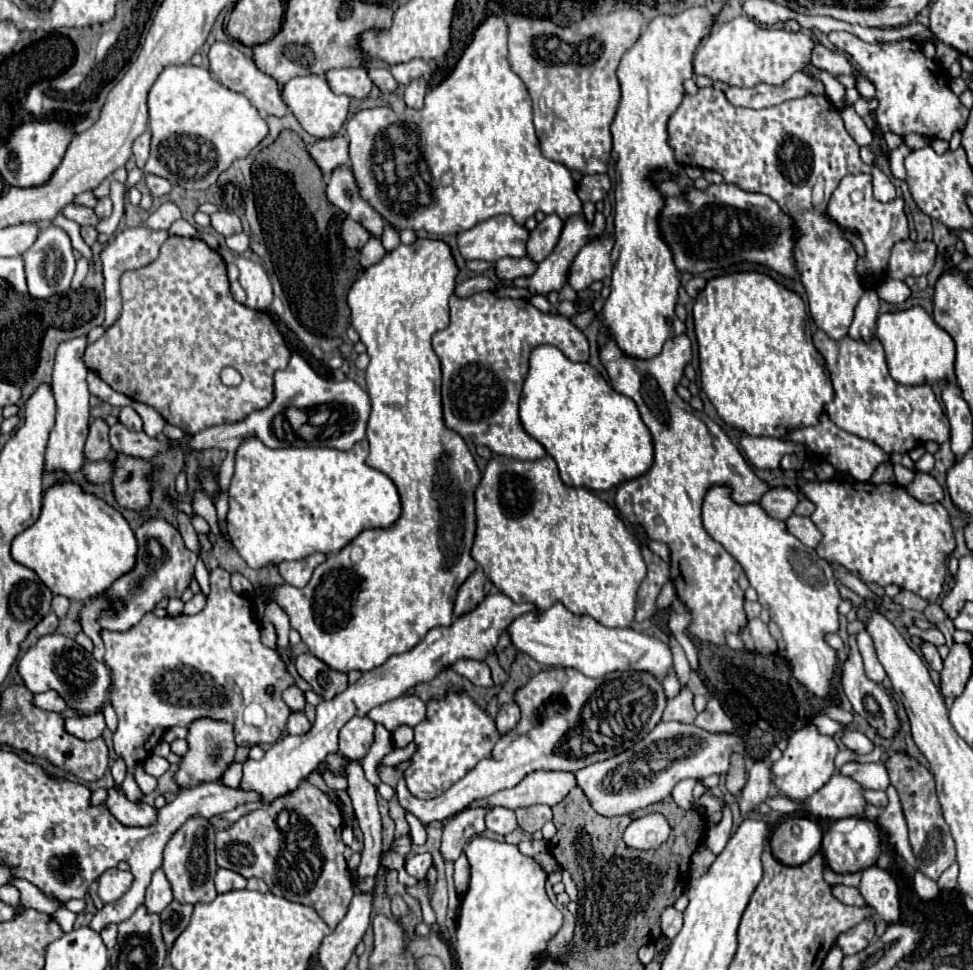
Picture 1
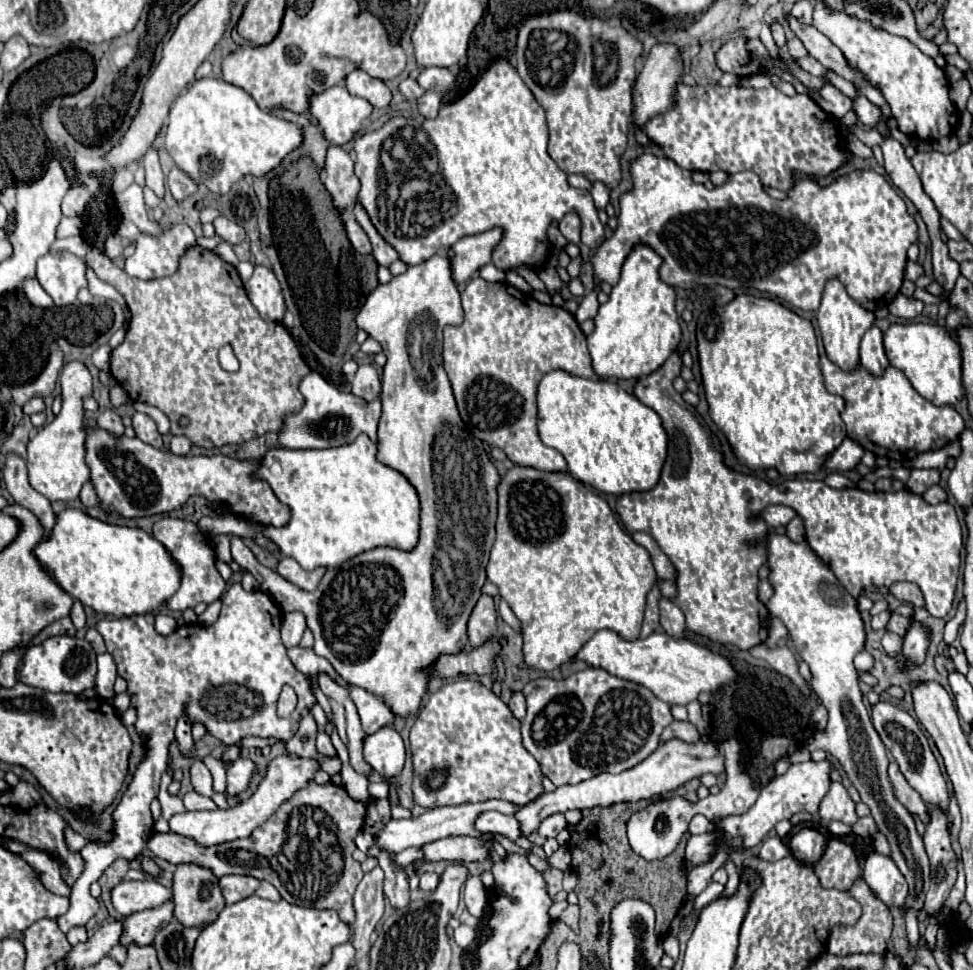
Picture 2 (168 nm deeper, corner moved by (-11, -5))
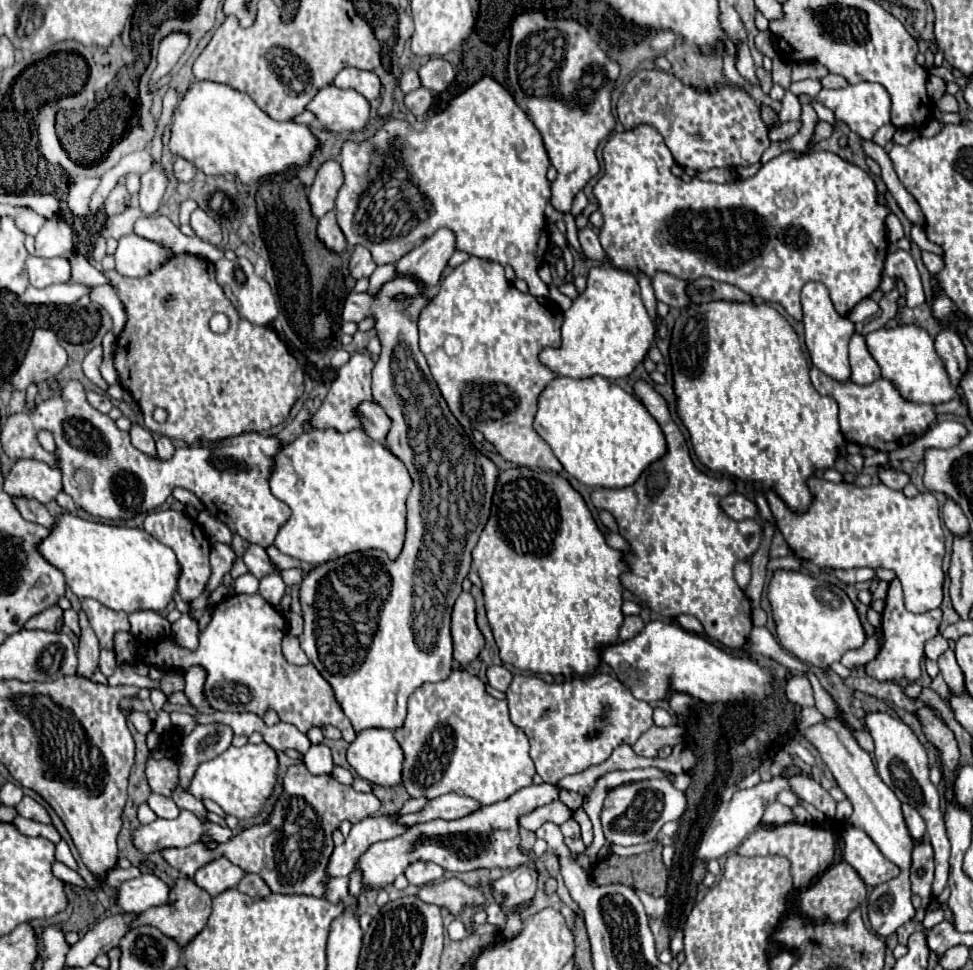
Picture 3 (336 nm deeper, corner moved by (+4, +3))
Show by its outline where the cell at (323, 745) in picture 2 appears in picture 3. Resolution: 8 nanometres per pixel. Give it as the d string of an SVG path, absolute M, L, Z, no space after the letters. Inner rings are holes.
M324 744L310 746L310 750L304 754L304 766L308 768L310 774L320 776L320 774L330 774L332 772L332 756L330 748Z

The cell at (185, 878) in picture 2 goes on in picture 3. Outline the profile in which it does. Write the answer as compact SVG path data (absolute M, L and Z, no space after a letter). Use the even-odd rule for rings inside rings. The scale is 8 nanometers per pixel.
M180 878L180 880L176 880L176 886L172 888L172 904L146 910L144 914L136 916L136 918L130 922L128 928L136 928L136 926L144 926L144 924L154 926L154 928L158 928L164 936L172 938L180 948L184 948L184 946L188 946L188 944L194 940L196 934L200 934L200 932L204 930L210 912L212 912L212 898L210 898L210 894L208 894L206 890L198 888L198 886L194 884L194 880L190 880L190 878Z

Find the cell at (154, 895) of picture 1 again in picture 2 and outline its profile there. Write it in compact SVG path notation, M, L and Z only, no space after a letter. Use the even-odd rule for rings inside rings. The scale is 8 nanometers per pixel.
M173 898L167 900L163 906L159 908L149 908L149 910L141 910L135 912L131 916L125 918L125 934L121 938L121 944L131 944L131 942L139 942L139 944L151 944L155 934L167 926L167 922L171 922L173 918L173 908L175 902Z

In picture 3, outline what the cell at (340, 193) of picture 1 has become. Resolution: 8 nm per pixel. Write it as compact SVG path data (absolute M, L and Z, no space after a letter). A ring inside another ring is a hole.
M356 246L356 250L352 250L352 258L350 258L350 274L354 280L360 278L368 278L372 276L372 272L376 270L376 264L372 262L368 250L364 250L362 246Z

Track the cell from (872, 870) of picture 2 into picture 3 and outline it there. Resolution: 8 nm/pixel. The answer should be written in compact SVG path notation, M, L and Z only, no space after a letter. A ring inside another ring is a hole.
M846 824L840 836L844 840L844 860L854 866L868 886L878 886L900 874L900 868L884 858L884 854L864 830Z

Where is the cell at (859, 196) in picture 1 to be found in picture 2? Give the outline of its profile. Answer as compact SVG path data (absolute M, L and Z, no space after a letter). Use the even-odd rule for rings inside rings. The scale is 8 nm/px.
M643 154L639 156L633 164L631 164L631 176L633 176L633 192L629 194L623 194L621 196L621 214L619 214L619 226L617 230L613 232L613 236L609 240L605 240L593 254L591 258L591 264L593 264L593 272L595 276L599 278L599 282L607 282L611 286L615 286L619 282L621 275L621 266L623 266L623 260L625 256L631 252L631 248L639 242L645 242L649 244L661 258L663 258L663 266L661 266L661 278L675 286L675 288L695 288L695 286L709 286L709 284L719 284L719 286L727 286L727 288L733 288L737 290L761 290L761 292L769 292L773 296L777 296L779 300L787 300L789 304L801 308L801 310L817 310L819 308L819 300L821 300L821 294L823 294L823 288L825 288L825 282L829 278L839 278L845 286L847 286L847 292L851 294L851 298L855 298L861 306L865 306L867 310L879 310L883 306L887 306L895 294L899 292L901 284L903 284L903 276L905 276L905 264L907 264L907 250L909 246L917 240L917 224L913 220L913 216L907 212L907 206L903 202L903 198L893 190L893 186L877 172L873 170L865 170L865 172L853 172L849 176L841 176L837 178L833 184L829 186L819 186L817 182L799 182L799 186L795 186L795 190L789 192L789 198L787 200L773 200L757 174L753 172L739 172L739 174L733 174L727 178L727 182L723 186L717 186L713 190L707 190L703 184L695 184L691 180L691 172L689 170L683 170L679 166L675 166L675 162L671 162L669 158L657 158L653 154Z

